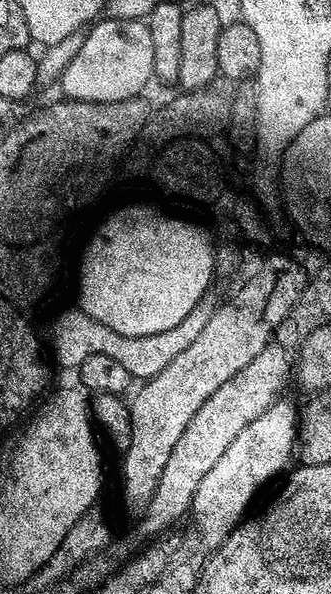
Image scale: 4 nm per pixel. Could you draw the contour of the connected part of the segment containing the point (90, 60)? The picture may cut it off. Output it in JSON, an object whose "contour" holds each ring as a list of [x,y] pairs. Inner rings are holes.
{"contour":[[[108,17],[94,21],[88,27],[83,46],[62,73],[59,81],[59,89],[62,90],[60,93],[66,98],[88,102],[118,102],[136,98],[149,81],[154,81],[154,60],[151,32],[144,21]]]}

